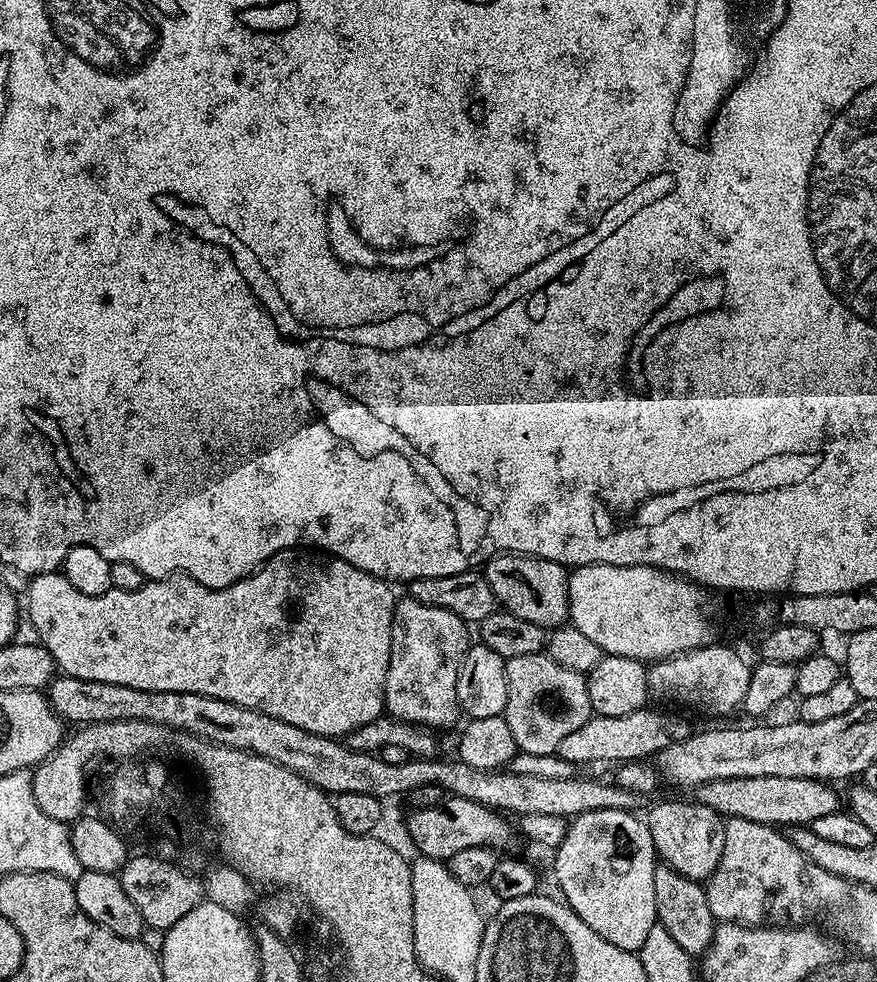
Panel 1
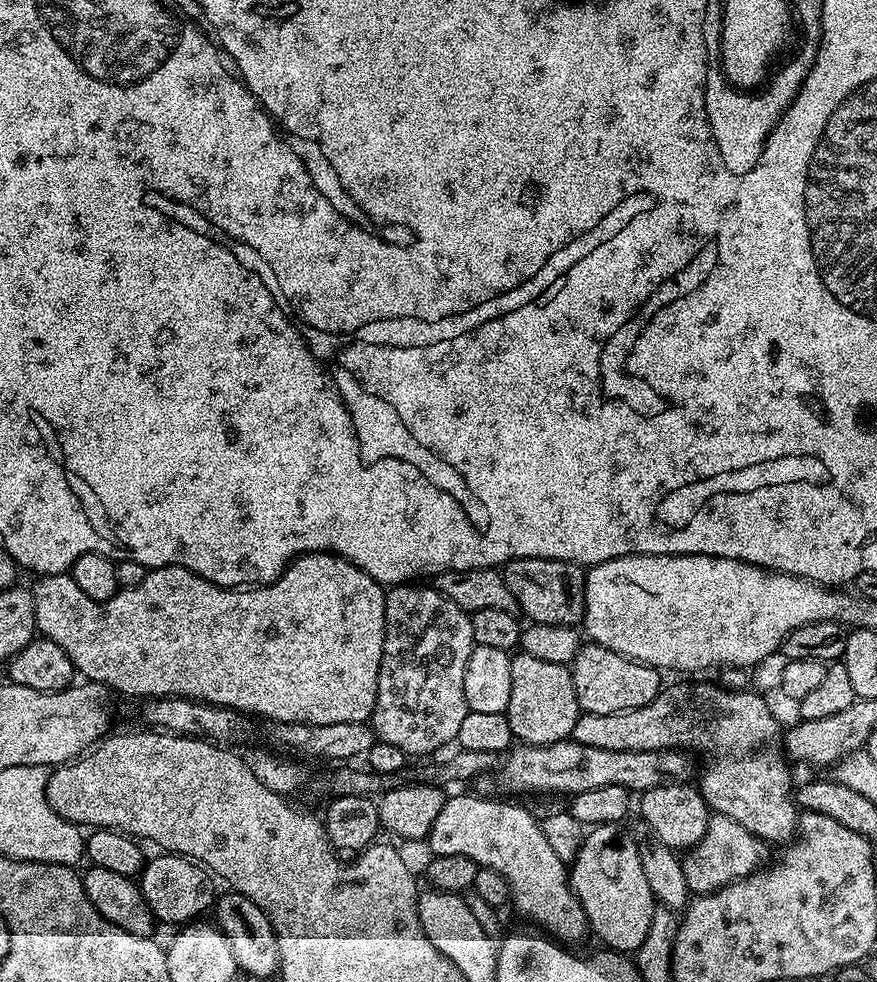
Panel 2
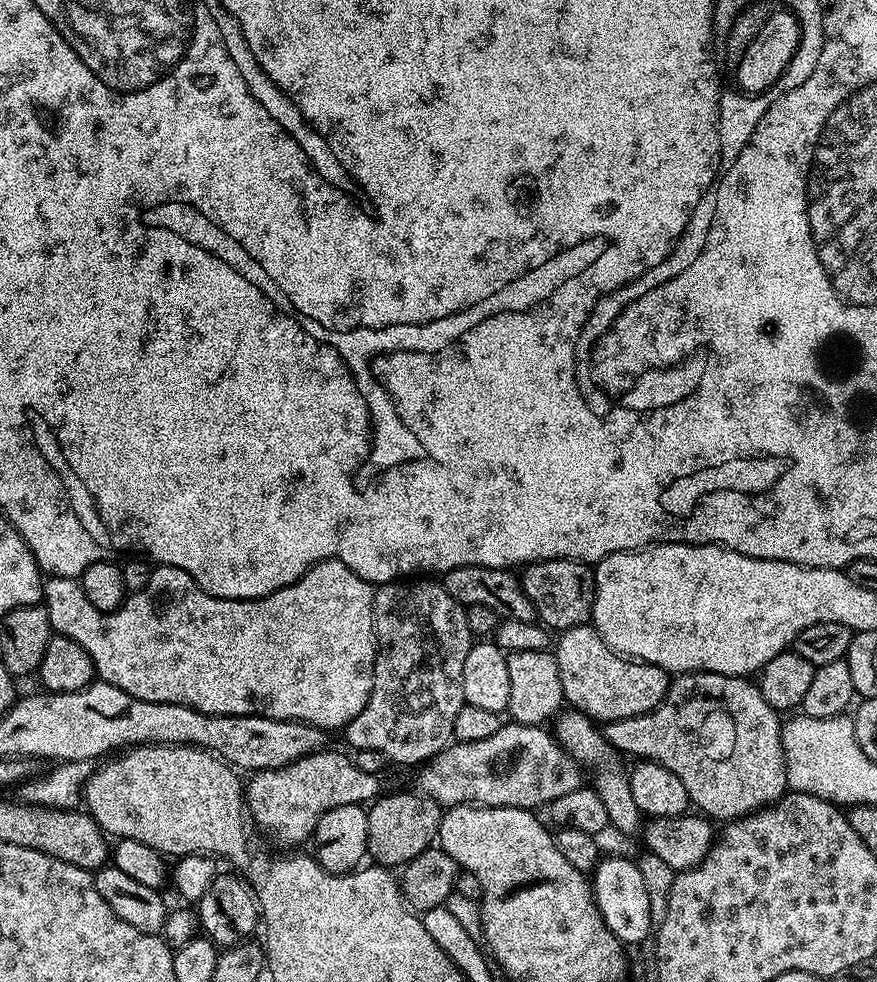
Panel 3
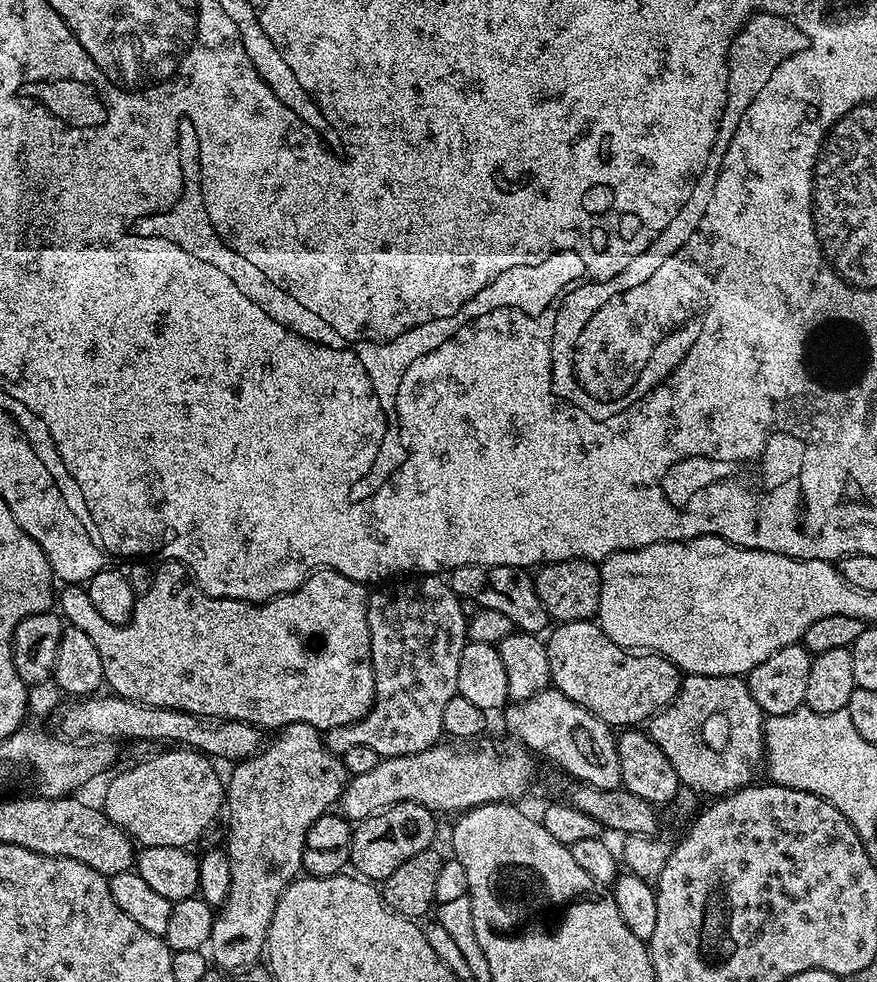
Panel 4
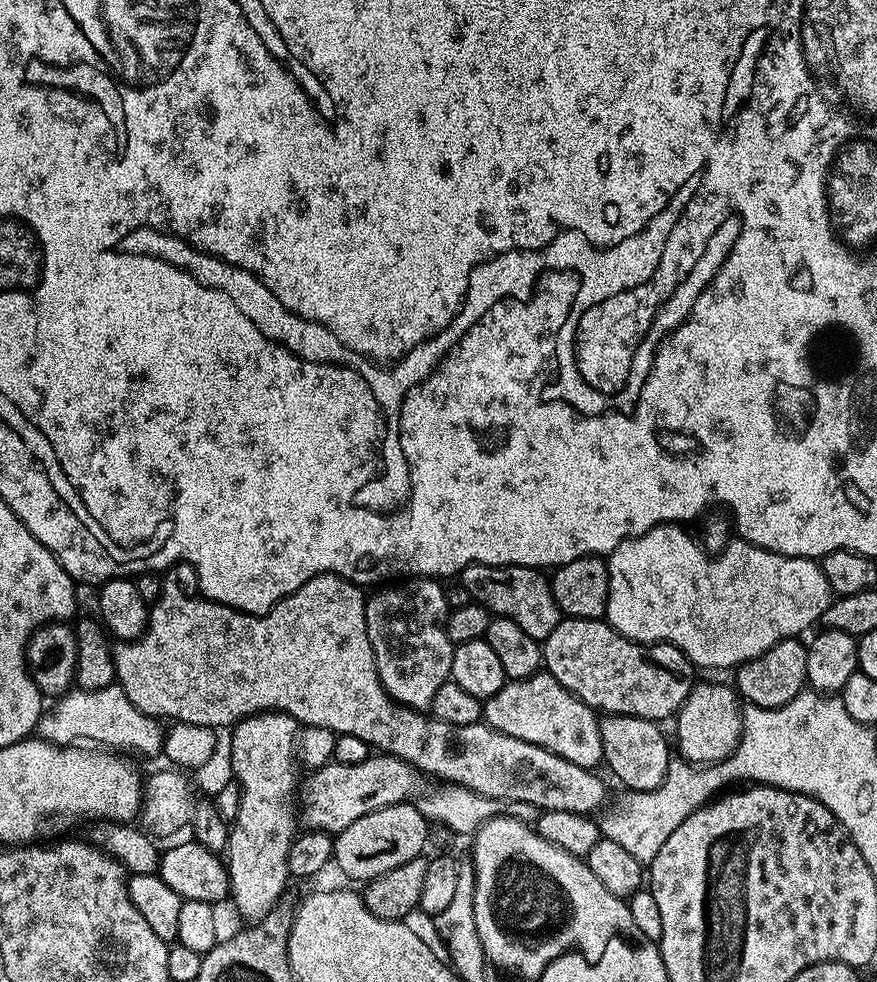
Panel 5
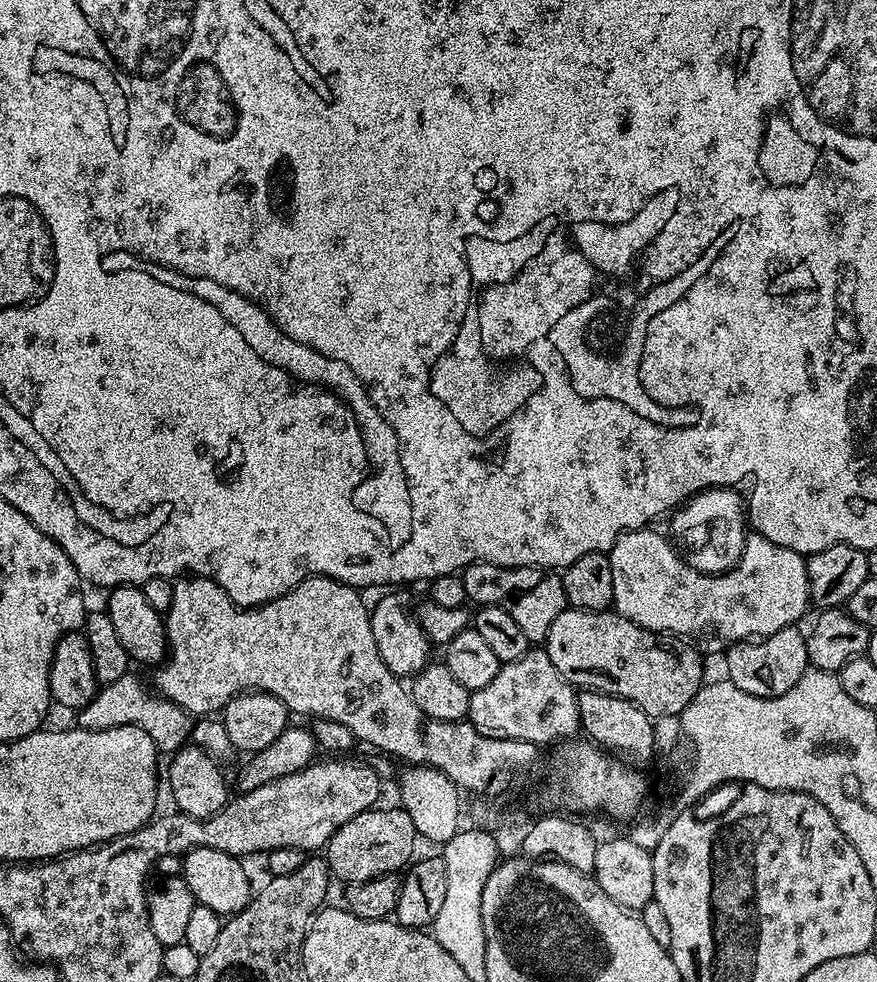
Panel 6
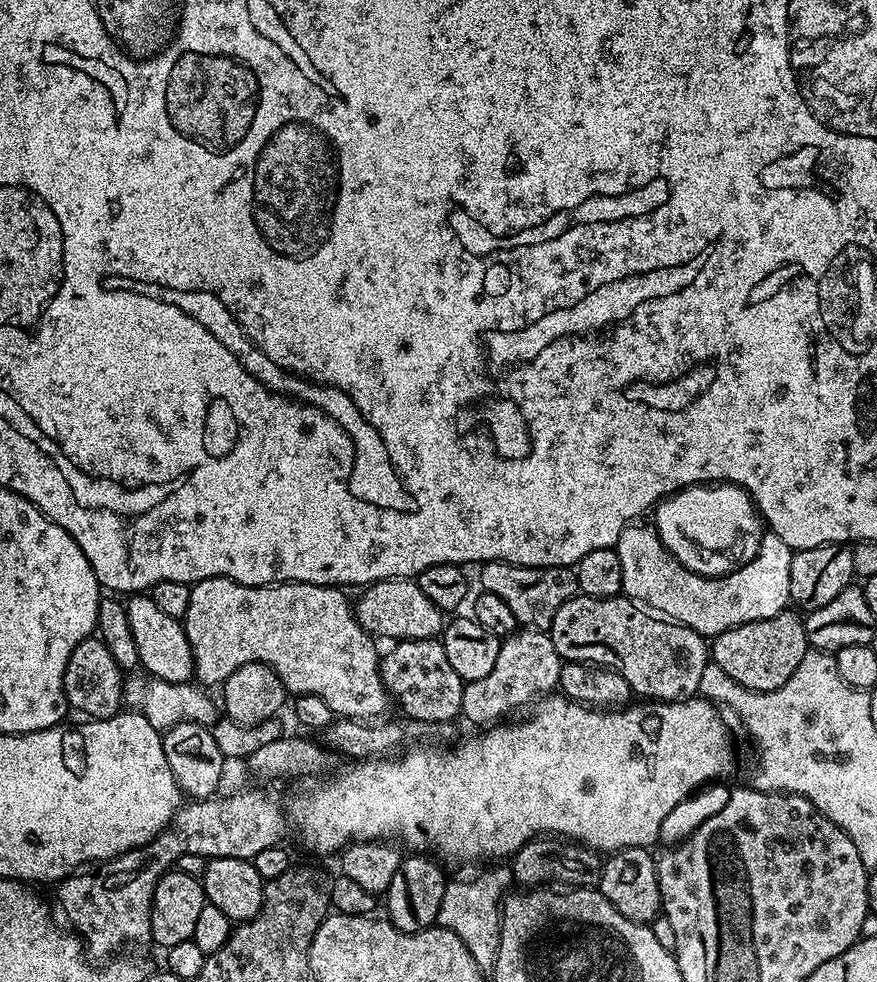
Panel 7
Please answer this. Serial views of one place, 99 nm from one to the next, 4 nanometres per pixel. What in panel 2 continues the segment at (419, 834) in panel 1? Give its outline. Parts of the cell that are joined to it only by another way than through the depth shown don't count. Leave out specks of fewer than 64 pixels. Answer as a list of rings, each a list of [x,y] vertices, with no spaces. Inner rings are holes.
[[[449,795],[438,818],[434,818],[434,826],[428,831],[426,844],[433,848],[433,853],[453,852],[470,858],[479,867],[493,868],[504,879],[511,907],[516,907],[526,919],[537,924],[533,924],[537,929],[543,930],[557,941],[580,940],[584,932],[589,931],[580,900],[572,890],[569,869],[546,842],[546,834],[542,834],[540,829],[540,820],[532,817],[526,809],[519,808],[516,804],[507,804],[504,800],[487,800],[484,796]]]

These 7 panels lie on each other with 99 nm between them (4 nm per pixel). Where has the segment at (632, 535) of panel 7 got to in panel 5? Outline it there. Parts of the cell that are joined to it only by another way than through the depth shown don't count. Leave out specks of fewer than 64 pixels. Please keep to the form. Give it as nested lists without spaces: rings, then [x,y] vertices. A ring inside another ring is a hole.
[[[660,524],[650,531],[623,540],[618,547],[607,557],[608,577],[610,578],[610,594],[608,595],[608,611],[606,619],[618,634],[622,634],[628,640],[635,640],[638,644],[673,644],[697,669],[700,668],[729,668],[735,670],[748,660],[758,658],[766,654],[766,650],[774,647],[779,640],[790,640],[799,637],[813,623],[819,621],[820,616],[826,610],[826,606],[832,603],[834,593],[830,582],[826,582],[826,574],[820,569],[815,559],[807,556],[783,556],[777,552],[771,552],[765,548],[756,548],[739,538],[729,539],[720,552],[709,555],[699,543],[692,541],[692,536],[678,524]]]

